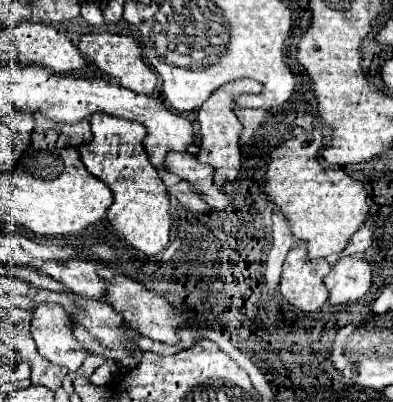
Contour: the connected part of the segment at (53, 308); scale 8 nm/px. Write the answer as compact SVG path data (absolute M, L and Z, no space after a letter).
M40 304L38 308L32 310L32 338L38 346L38 354L44 356L46 360L50 360L52 364L60 364L60 366L66 366L68 370L78 370L80 364L84 362L84 358L88 356L82 348L80 348L80 342L74 338L74 332L72 332L72 326L70 326L70 318L66 314L66 310L62 310L62 306L58 304Z

